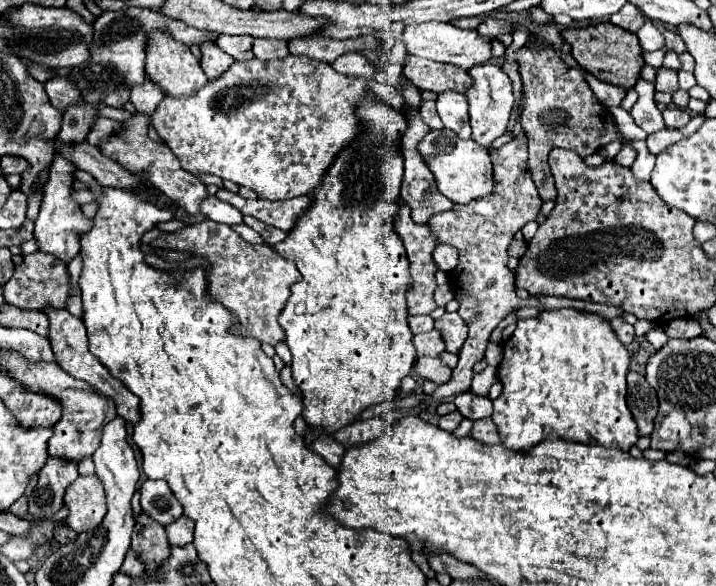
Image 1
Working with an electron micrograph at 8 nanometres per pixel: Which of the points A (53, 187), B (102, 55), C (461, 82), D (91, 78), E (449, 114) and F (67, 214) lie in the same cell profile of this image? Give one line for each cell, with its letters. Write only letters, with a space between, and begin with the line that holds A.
A F
B D
C
E

